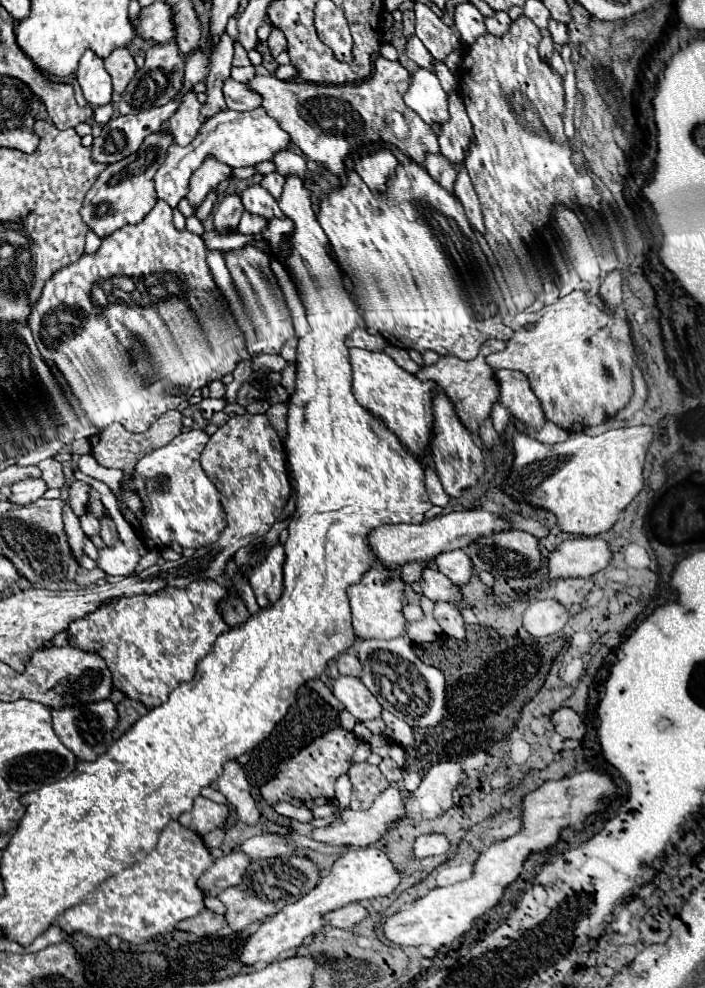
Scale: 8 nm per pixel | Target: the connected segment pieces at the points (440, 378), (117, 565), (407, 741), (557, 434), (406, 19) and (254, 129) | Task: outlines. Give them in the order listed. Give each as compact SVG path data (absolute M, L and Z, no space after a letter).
M488 339L480 353L472 359L472 361L464 361L464 359L458 359L454 355L446 355L446 357L440 357L438 363L430 365L430 367L424 367L420 373L416 373L418 379L422 381L436 381L438 389L442 389L450 401L454 403L454 409L460 417L460 421L472 431L476 433L480 429L480 425L490 417L490 411L492 411L492 405L498 401L500 397L500 389L498 389L498 379L494 377L494 369L486 363L486 357L490 353L496 353L496 351L502 351L506 347L506 341L500 341L500 339Z
M76 468L74 477L86 481L101 494L101 501L107 515L113 519L118 533L122 534L112 547L102 547L100 549L98 567L108 575L120 575L120 577L130 575L134 571L134 567L138 565L138 561L146 553L144 541L138 537L138 533L126 522L113 492L105 483L84 475L79 468Z
M384 711L384 713L382 713L382 719L384 719L384 723L394 731L396 743L400 743L400 745L406 747L406 749L414 749L416 741L414 741L414 733L412 733L412 727L410 727L410 725L406 725L400 717L394 717L390 711Z
M548 421L540 431L534 431L532 435L538 437L540 441L546 441L546 443L558 443L558 441L564 441L568 437L568 431L554 425L552 421Z
M406 10L403 12L402 18L403 35L406 39L415 33L415 14L412 10Z
M262 107L244 111L244 113L230 111L230 109L220 111L216 117L208 119L202 125L200 135L190 145L186 145L186 147L180 147L176 143L170 145L166 161L162 163L162 167L158 169L158 173L154 177L158 199L166 201L170 207L176 207L178 201L182 197L186 197L186 193L188 193L190 175L198 169L198 165L202 165L206 155L214 155L218 161L222 161L230 167L248 167L248 165L258 165L262 161L272 159L278 151L288 149L290 143L292 143L290 135Z

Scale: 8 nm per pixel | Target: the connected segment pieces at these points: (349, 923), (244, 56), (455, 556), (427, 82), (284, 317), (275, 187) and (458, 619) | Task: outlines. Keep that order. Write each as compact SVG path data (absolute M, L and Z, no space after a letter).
M350 903L350 905L326 915L326 919L330 921L332 927L354 927L354 925L362 923L366 917L368 917L368 909L360 903Z
M234 41L234 61L232 61L232 65L234 67L246 67L246 65L250 65L248 53L246 53L246 49L238 41Z
M462 549L450 551L450 553L440 553L434 561L436 561L438 571L442 571L446 577L450 577L450 581L454 581L454 585L462 587L472 577L472 561L466 555L466 551L462 551Z
M418 69L412 75L412 85L406 91L404 101L428 125L446 123L450 119L450 115L448 115L448 93L442 89L438 77L428 69Z
M244 245L242 249L236 251L226 251L224 253L226 259L226 267L232 275L232 281L238 289L238 295L242 297L244 309L256 329L256 339L246 347L246 351L252 357L258 357L262 353L280 353L282 345L294 337L294 325L292 325L292 315L290 309L284 301L284 293L270 269L270 261L272 261L272 253L262 251L254 245Z
M278 171L268 173L268 175L264 175L264 179L262 179L262 185L266 185L266 189L268 189L276 199L282 195L282 187L284 187L284 183L286 183L286 177L280 175Z
M438 601L434 605L434 617L440 623L442 631L454 639L462 640L466 637L466 629L464 629L464 619L458 613L458 609L454 609L454 605L446 603L446 601Z

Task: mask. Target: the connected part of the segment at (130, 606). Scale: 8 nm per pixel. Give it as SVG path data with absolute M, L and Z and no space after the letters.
M194 581L186 589L160 589L152 595L122 597L72 621L68 643L100 653L112 671L114 687L152 709L162 705L180 683L194 677L194 665L206 657L216 637L228 629L216 607L222 597L226 597L226 587L216 581Z

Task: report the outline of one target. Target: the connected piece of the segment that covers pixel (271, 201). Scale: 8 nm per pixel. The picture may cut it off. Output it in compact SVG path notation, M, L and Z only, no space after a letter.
M250 185L240 197L242 197L246 211L256 213L256 215L264 215L266 219L272 219L272 217L284 219L284 213L278 207L278 201L262 185Z

